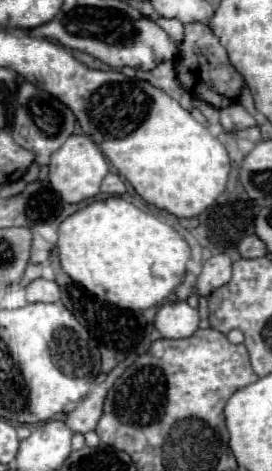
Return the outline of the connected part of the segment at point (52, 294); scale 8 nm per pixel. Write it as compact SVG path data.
M36 279L26 287L28 293L28 301L36 303L36 301L44 301L44 303L54 303L60 299L60 287L54 281L48 279Z

